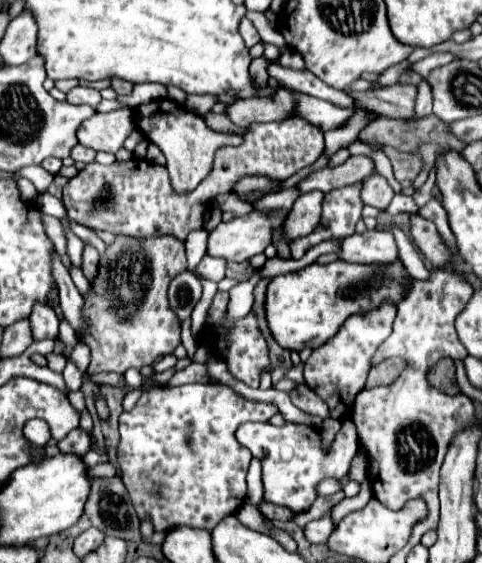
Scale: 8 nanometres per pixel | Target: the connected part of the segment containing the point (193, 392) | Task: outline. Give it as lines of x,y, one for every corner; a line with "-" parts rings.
184,384
176,388
152,388
140,396
130,412
119,416
118,470
140,520
152,522
156,532
174,526
212,530
226,516
236,514
246,502
246,472
252,460
248,448
236,442
236,430
244,422
268,422
278,408
252,402
224,384

